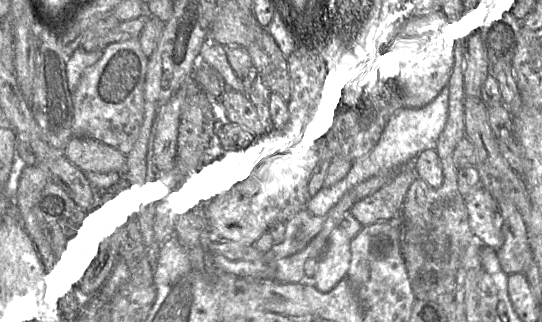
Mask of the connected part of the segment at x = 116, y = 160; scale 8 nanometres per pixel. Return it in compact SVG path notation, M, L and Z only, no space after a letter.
M73 137L65 149L65 155L83 172L98 174L126 172L127 156L91 138Z

